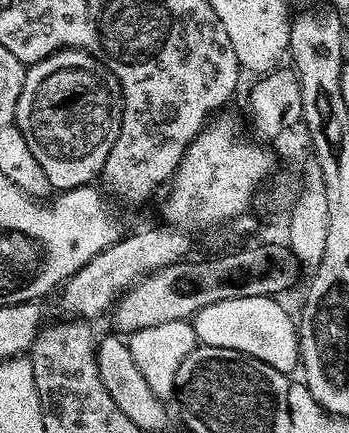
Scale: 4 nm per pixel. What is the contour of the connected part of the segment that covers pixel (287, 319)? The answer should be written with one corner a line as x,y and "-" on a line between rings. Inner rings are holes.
230,298
226,302
214,302
194,317
196,338
200,344
218,346
226,350
238,350
250,354
279,372
289,374
297,371
300,364
300,338
298,324
293,313
287,311
276,298

